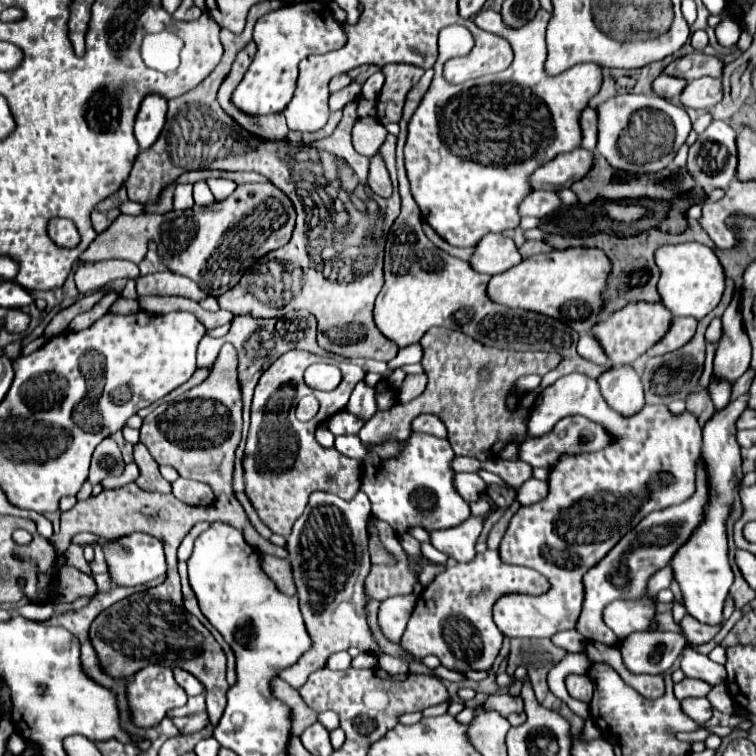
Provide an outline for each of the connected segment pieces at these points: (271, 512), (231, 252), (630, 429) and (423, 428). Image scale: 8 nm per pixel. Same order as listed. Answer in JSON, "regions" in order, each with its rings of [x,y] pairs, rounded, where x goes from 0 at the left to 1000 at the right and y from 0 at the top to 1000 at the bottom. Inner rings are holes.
{"regions":[[[[396,463],[377,466],[361,479],[361,484],[356,484],[348,492],[335,526],[332,574],[327,582],[324,608],[321,608],[329,661],[335,664],[345,688],[364,706],[372,706],[372,709],[380,709],[385,704],[385,696],[401,680],[413,651],[421,648],[440,651],[454,661],[464,661],[478,643],[478,611],[459,606],[446,595],[427,593],[417,582],[417,569],[422,558],[451,545],[459,537],[464,516],[483,497],[483,489],[464,479],[454,479],[454,503],[446,511],[446,516],[422,519],[417,513],[409,513],[401,505],[401,492],[411,481],[414,476],[409,466],[396,466]],[[403,521],[417,521],[417,526],[425,532],[422,550],[411,558],[396,558],[390,553],[393,526]]],[[[356,241],[319,243],[295,267],[258,272],[242,280],[189,280],[181,286],[157,283],[157,288],[152,288],[144,304],[131,310],[107,341],[115,347],[163,341],[184,349],[194,336],[194,323],[205,320],[213,344],[231,362],[261,370],[269,360],[269,373],[274,376],[274,381],[308,381],[324,362],[324,357],[329,357],[340,347],[340,341],[382,320],[385,307],[390,302],[390,286],[393,280],[388,267],[366,246]]],[[[753,495],[753,497],[739,500],[734,508],[724,511],[724,513],[713,521],[713,526],[708,529],[708,534],[705,534],[705,540],[702,540],[702,548],[700,548],[700,574],[702,574],[702,577],[718,577],[718,574],[724,574],[724,571],[729,571],[729,566],[734,563],[737,556],[742,556],[745,550],[755,550],[755,548],[769,548],[769,550],[776,550],[776,553],[782,553],[782,556],[798,561],[816,582],[813,582],[808,590],[803,590],[800,595],[792,595],[792,598],[763,601],[763,603],[745,603],[745,606],[731,616],[731,622],[729,622],[729,627],[726,627],[726,656],[724,656],[721,661],[710,664],[710,667],[689,669],[689,672],[681,677],[681,683],[676,685],[676,693],[673,693],[673,698],[671,698],[665,714],[663,714],[663,725],[660,725],[660,733],[663,733],[665,743],[671,743],[671,746],[687,746],[687,749],[697,749],[697,751],[710,754],[713,759],[718,759],[718,762],[729,770],[729,778],[714,788],[673,784],[665,787],[655,796],[655,802],[652,802],[652,820],[655,820],[655,825],[660,828],[660,833],[663,833],[668,841],[673,841],[673,844],[729,844],[729,841],[737,839],[739,833],[755,833],[755,831],[761,831],[774,791],[771,759],[774,759],[782,749],[787,749],[790,743],[795,743],[795,741],[803,735],[803,730],[806,730],[832,701],[837,701],[856,680],[861,680],[864,675],[877,675],[877,672],[890,669],[890,667],[901,667],[901,664],[906,664],[909,659],[914,659],[914,653],[919,653],[919,611],[922,611],[925,598],[927,598],[927,563],[925,563],[922,553],[919,553],[914,545],[888,548],[888,545],[882,542],[882,537],[858,537],[858,534],[856,534],[845,548],[840,548],[840,550],[835,550],[835,553],[827,553],[827,550],[816,548],[813,542],[808,542],[808,540],[803,537],[803,532],[800,532],[798,524],[792,521],[792,508],[790,508],[790,503],[784,503],[784,500],[779,500],[779,497],[771,497],[771,495]]],[[[557,548],[546,556],[544,566],[549,571],[565,571],[565,574],[573,574],[573,577],[581,577],[581,579],[589,579],[591,577],[591,566],[586,563],[586,558],[573,548]]]]}

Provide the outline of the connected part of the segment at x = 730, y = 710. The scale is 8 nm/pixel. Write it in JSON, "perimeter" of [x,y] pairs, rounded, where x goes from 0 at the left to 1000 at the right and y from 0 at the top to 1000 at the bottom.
{"perimeter":[[[951,905],[951,907],[943,907],[940,910],[940,915],[935,918],[935,926],[940,929],[940,934],[946,937],[946,939],[951,939],[951,942],[962,942],[962,944],[972,944],[978,937],[975,937],[975,931],[970,929],[970,923],[967,923],[967,918],[964,918],[964,913],[962,913],[962,907],[959,905]]]}

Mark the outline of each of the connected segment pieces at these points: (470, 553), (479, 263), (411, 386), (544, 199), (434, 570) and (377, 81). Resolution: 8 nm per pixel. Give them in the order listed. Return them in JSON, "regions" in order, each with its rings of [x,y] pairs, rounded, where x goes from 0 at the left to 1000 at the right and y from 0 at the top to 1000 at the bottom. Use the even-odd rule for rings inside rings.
{"regions":[[[[623,683],[618,690],[602,698],[570,704],[570,720],[604,743],[623,743],[623,738],[628,738],[631,733],[628,717],[636,706],[636,698],[639,698],[639,685]]],[[[644,310],[642,315],[636,315],[626,341],[623,341],[623,352],[631,360],[639,362],[663,362],[673,354],[679,354],[681,349],[687,349],[692,341],[687,336],[687,328],[681,325],[681,320],[673,312],[665,310]]],[[[556,480],[533,484],[533,491],[537,495],[541,495],[538,500],[536,500],[536,505],[533,505],[533,511],[530,513],[525,513],[525,516],[517,516],[520,521],[522,521],[522,529],[525,532],[544,532],[544,529],[549,529],[554,521],[560,521],[560,516],[562,516],[562,511],[565,511],[565,497],[560,493],[561,488]]],[[[708,251],[702,254],[687,272],[689,286],[724,286],[745,272],[742,262],[737,254],[721,254],[721,251]]],[[[570,746],[563,749],[554,762],[554,770],[560,776],[566,775],[575,763],[587,757],[590,750],[587,747]]],[[[504,93],[491,99],[479,112],[476,128],[497,130],[504,120],[509,103]]]]}

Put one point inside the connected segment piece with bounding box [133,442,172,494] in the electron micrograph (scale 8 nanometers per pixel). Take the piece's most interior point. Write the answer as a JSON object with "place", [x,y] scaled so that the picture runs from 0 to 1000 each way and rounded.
{"place":[198,634]}

